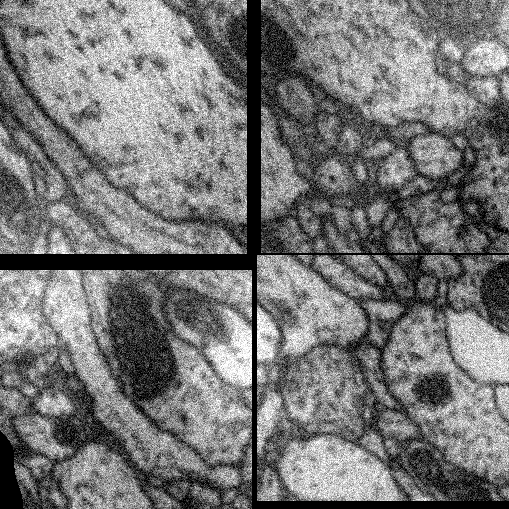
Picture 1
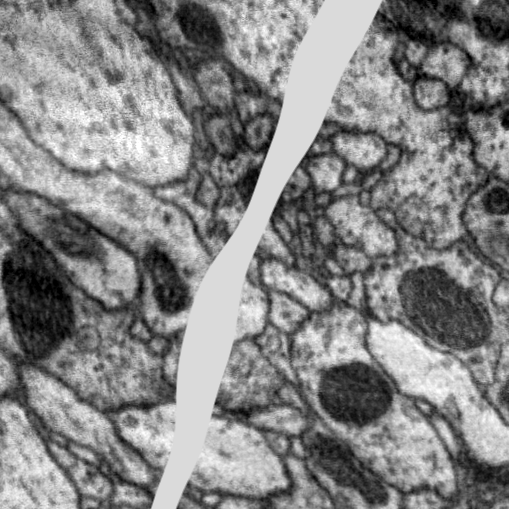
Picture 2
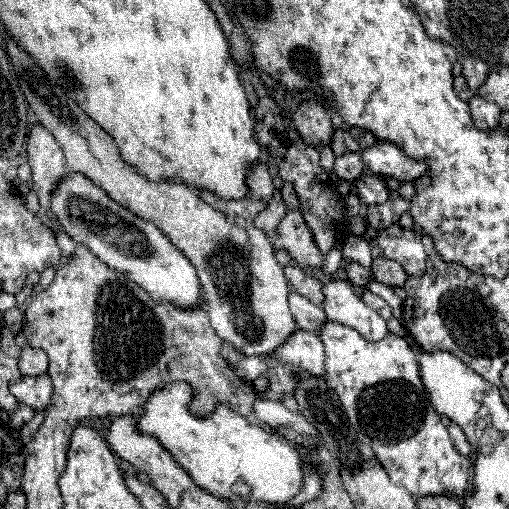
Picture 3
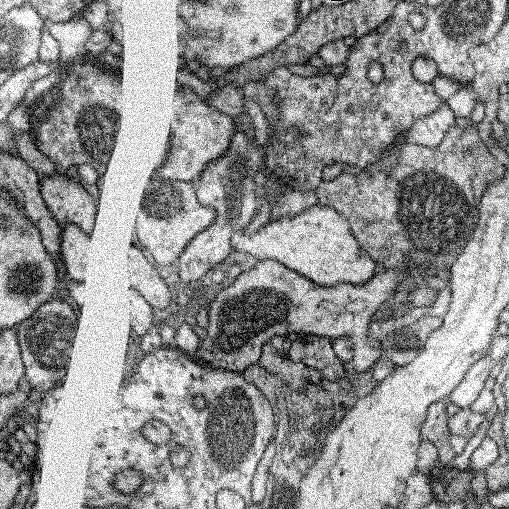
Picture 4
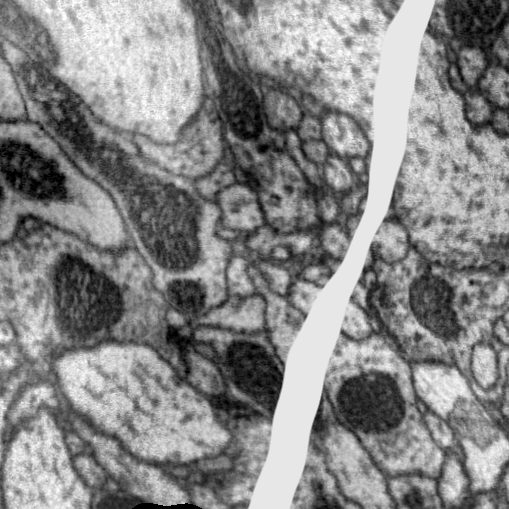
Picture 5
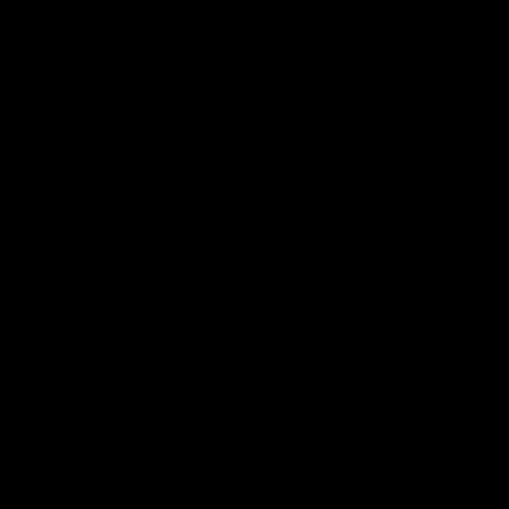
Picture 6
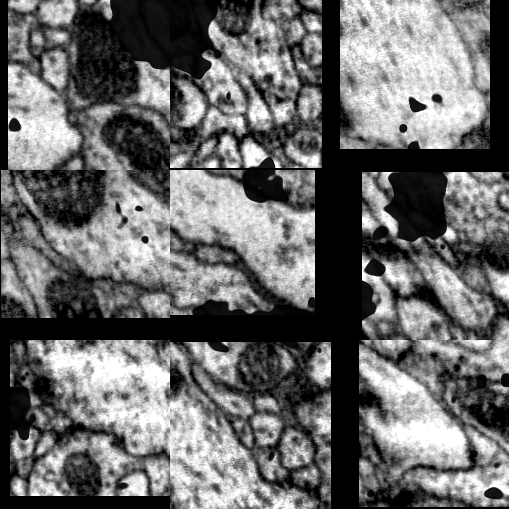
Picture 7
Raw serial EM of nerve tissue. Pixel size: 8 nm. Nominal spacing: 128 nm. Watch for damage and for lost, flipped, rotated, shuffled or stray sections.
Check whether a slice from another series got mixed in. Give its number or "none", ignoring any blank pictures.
4

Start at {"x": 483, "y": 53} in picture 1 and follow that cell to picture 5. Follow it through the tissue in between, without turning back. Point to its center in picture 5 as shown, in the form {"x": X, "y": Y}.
{"x": 499, "y": 85}

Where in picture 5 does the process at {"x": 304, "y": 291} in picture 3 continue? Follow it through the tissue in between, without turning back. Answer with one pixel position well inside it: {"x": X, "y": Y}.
{"x": 280, "y": 281}

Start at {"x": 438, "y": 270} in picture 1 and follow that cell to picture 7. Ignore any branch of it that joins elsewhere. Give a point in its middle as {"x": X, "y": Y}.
{"x": 310, "y": 103}

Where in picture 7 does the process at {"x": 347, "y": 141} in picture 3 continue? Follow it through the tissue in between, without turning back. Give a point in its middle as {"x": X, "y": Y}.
{"x": 314, "y": 23}

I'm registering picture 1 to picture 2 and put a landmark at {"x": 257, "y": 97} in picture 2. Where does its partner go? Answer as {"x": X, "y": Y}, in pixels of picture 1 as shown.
{"x": 351, "y": 121}

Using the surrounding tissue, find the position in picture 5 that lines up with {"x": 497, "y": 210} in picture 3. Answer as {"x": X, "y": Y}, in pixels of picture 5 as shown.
{"x": 489, "y": 206}

